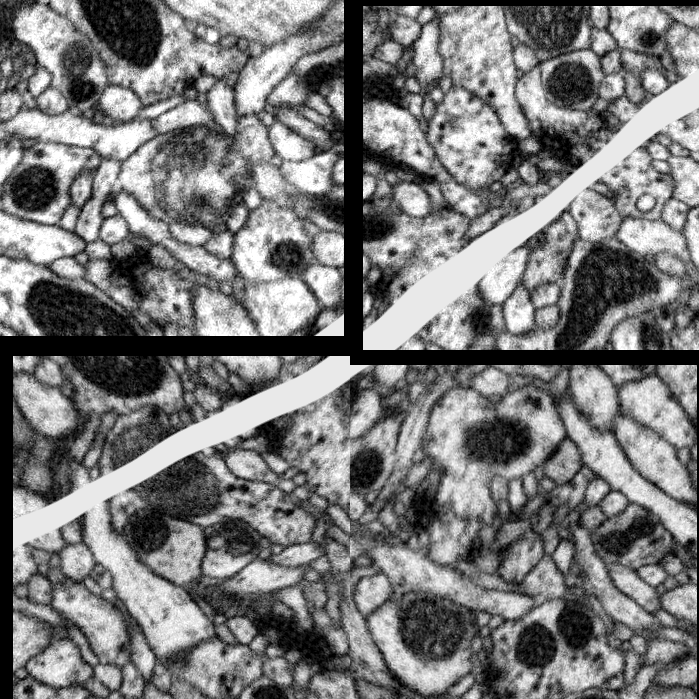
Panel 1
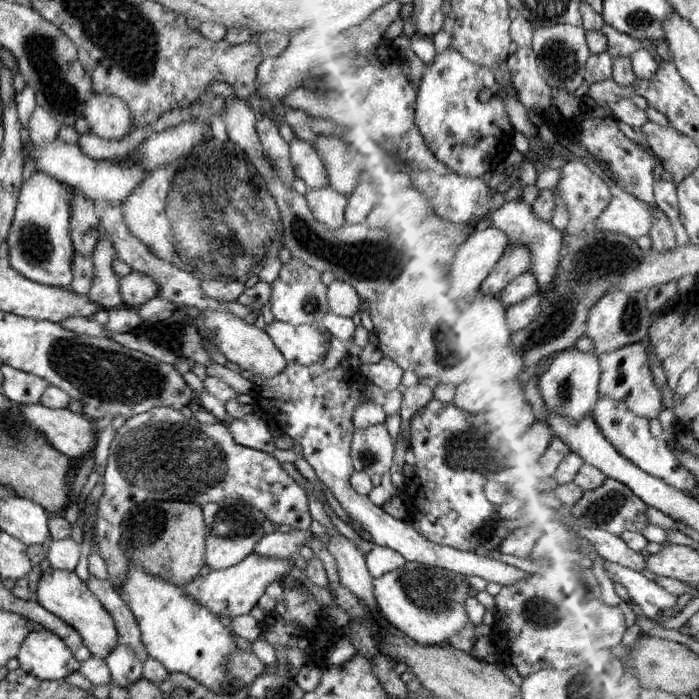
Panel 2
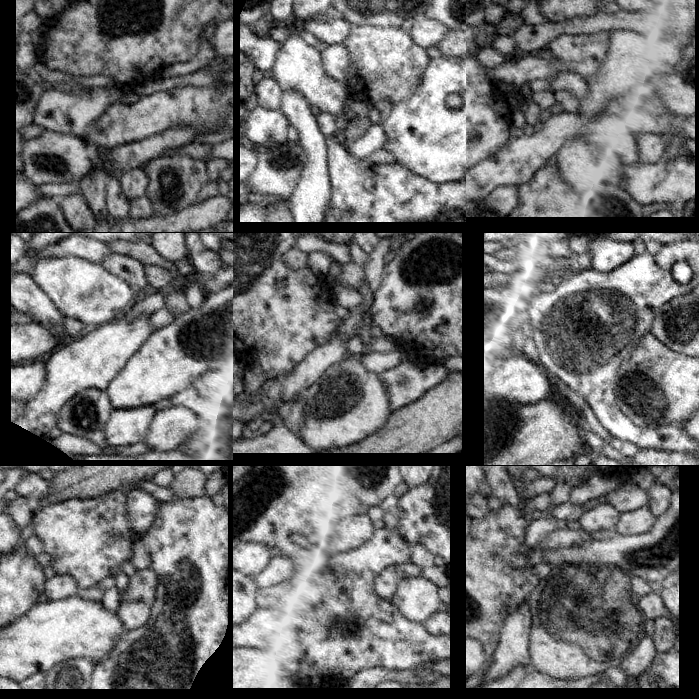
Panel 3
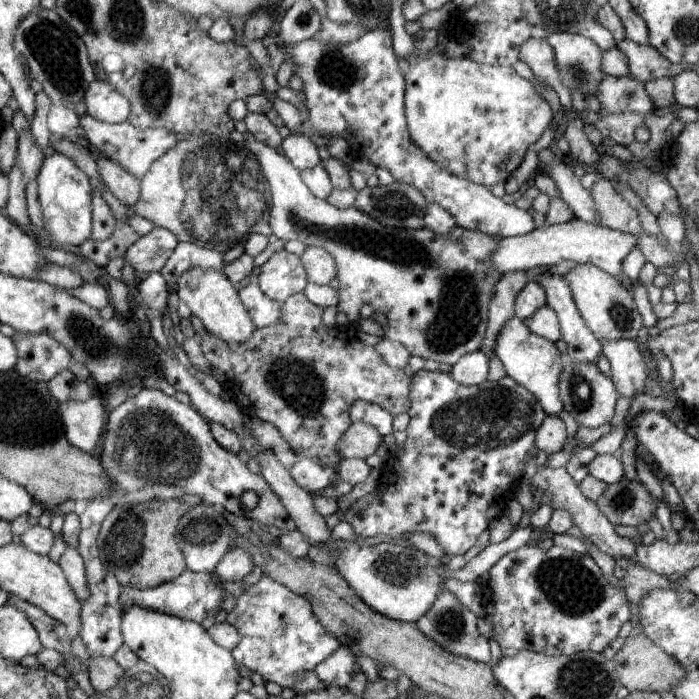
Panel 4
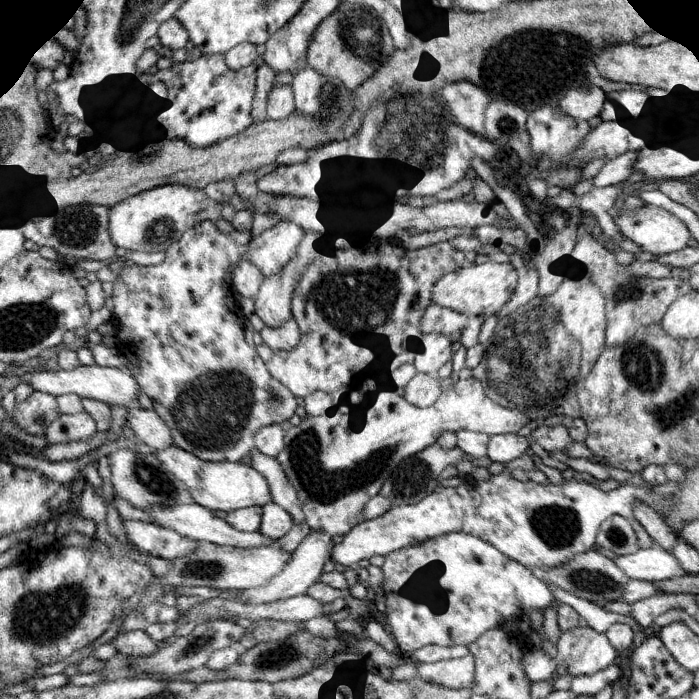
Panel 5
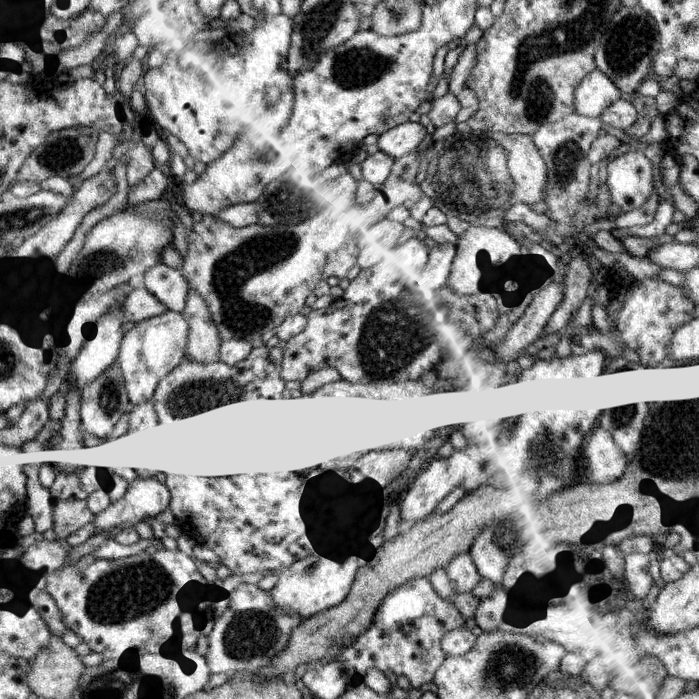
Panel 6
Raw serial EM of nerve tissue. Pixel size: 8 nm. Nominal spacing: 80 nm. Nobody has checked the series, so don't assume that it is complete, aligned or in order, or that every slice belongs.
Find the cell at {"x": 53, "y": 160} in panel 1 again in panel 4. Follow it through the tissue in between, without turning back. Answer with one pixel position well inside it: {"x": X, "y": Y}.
{"x": 65, "y": 190}

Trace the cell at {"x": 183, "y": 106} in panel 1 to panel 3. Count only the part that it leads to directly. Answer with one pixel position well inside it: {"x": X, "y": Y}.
{"x": 513, "y": 650}

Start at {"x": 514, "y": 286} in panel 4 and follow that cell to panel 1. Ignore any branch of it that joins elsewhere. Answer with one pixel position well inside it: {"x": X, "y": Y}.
{"x": 547, "y": 263}

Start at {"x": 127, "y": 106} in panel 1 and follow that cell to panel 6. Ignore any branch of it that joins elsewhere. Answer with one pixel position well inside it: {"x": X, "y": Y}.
{"x": 594, "y": 92}

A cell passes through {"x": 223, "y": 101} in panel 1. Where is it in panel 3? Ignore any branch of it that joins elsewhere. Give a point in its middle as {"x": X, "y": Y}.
{"x": 314, "y": 479}

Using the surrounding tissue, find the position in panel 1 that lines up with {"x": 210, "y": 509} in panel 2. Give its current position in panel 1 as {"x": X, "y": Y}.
{"x": 207, "y": 529}

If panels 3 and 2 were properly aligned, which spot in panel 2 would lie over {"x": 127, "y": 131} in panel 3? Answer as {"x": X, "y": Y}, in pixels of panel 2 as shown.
{"x": 628, "y": 446}

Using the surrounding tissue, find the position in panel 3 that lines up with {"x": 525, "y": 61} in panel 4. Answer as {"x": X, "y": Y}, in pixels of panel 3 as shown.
{"x": 429, "y": 46}

